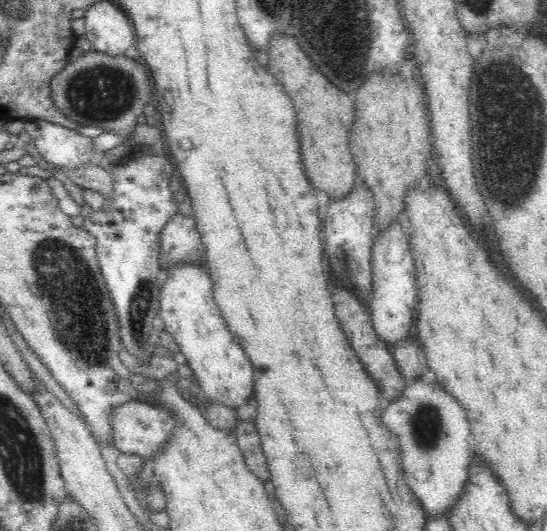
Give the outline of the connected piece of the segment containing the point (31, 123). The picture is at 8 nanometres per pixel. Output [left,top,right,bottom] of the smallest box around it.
[24,119,94,168]

